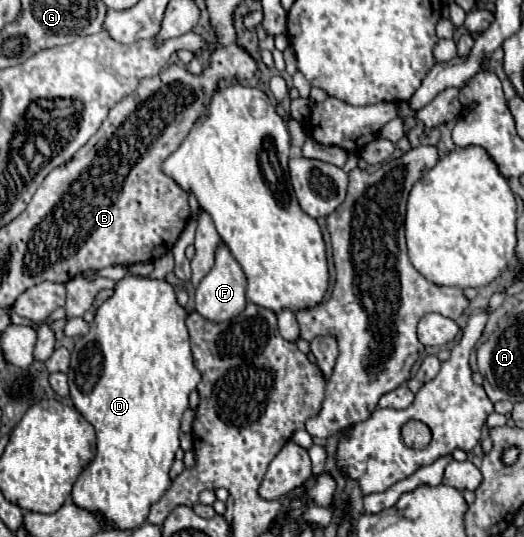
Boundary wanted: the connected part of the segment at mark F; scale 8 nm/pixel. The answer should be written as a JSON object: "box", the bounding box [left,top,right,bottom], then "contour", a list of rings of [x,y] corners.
{"box":[195,246,245,322],"contour":[[[219,246],[215,254],[215,266],[211,272],[201,280],[195,292],[195,308],[197,312],[209,322],[227,322],[245,310],[245,274],[237,260],[231,256],[227,246]]]}

